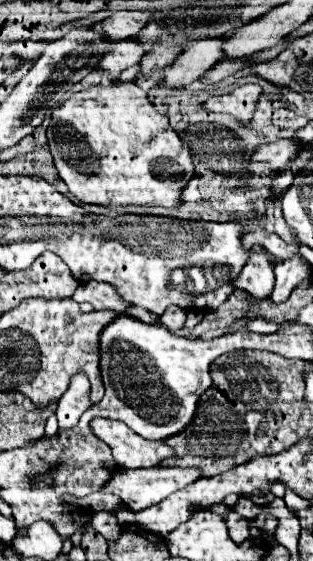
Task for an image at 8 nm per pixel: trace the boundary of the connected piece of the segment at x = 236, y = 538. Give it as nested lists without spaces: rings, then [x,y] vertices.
[[[236,519],[232,525],[230,525],[230,537],[234,543],[242,543],[244,539],[250,537],[250,531],[248,531],[248,521],[246,519]]]

